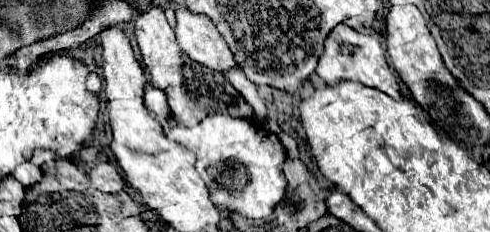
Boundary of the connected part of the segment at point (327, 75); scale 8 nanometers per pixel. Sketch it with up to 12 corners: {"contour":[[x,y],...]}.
{"contour":[[339,23],[317,75],[401,99],[381,43]]}

